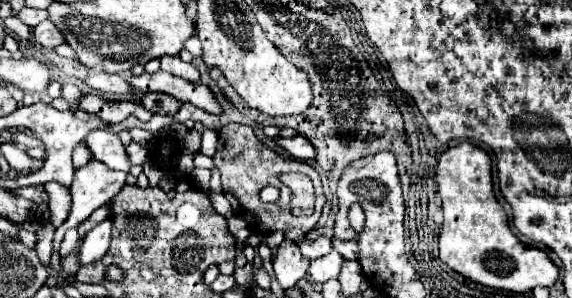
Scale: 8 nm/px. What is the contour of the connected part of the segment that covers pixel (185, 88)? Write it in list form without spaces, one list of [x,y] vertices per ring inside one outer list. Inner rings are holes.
[[[156,71],[156,73],[142,73],[142,75],[132,75],[126,73],[126,81],[138,89],[138,91],[162,91],[168,93],[172,97],[176,97],[180,103],[192,103],[194,107],[210,113],[210,115],[222,115],[224,109],[218,103],[216,95],[212,93],[212,89],[208,85],[202,83],[190,83],[184,81],[180,77],[174,77],[170,73],[164,71]]]

